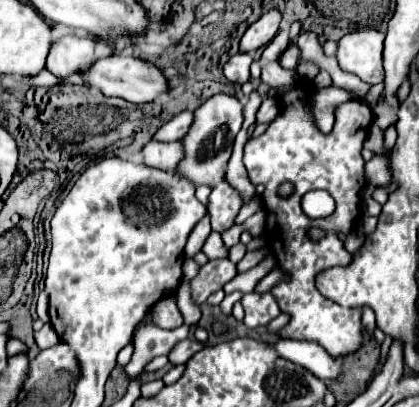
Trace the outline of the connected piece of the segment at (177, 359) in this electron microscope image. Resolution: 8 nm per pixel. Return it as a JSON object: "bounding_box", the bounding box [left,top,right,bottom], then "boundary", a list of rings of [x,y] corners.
{"bounding_box":[169,339,205,365],"boundary":[[[183,339],[183,341],[177,341],[175,345],[173,345],[173,349],[169,351],[169,361],[173,363],[173,365],[181,365],[181,363],[185,363],[193,353],[197,353],[197,351],[201,351],[205,347],[204,344],[197,340],[192,339]]]}

